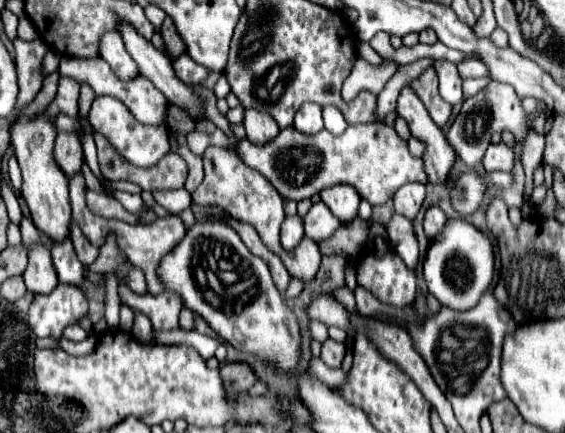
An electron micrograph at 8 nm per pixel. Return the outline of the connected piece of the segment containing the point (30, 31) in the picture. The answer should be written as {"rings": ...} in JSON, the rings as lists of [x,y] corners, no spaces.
{"rings":[[[20,18],[20,22],[18,22],[18,38],[30,42],[30,40],[36,40],[36,36],[38,36],[38,32],[36,32],[34,26],[30,24],[30,20]]]}

